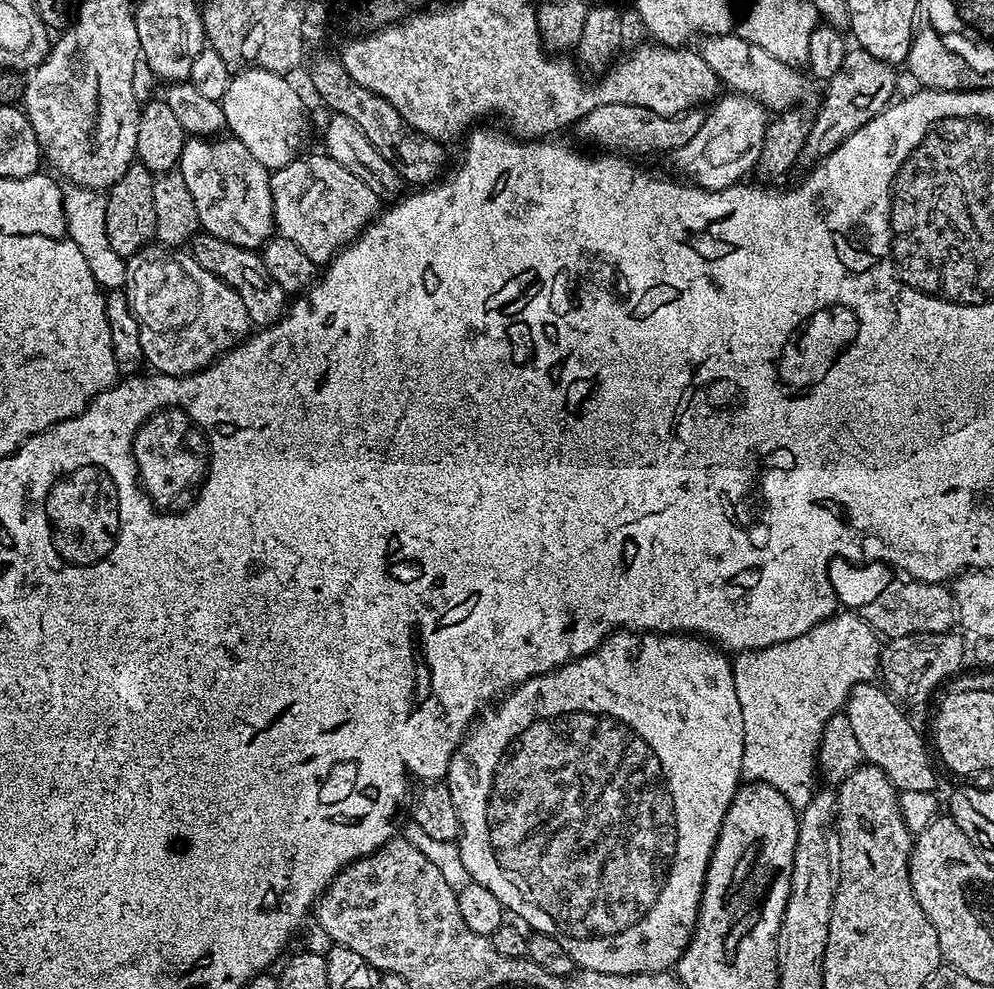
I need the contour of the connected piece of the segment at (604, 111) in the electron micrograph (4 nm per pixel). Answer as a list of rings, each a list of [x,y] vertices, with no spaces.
[[[611,104],[598,106],[590,110],[574,125],[574,131],[584,140],[597,144],[597,149],[611,150],[616,154],[633,154],[632,152],[664,152],[671,154],[678,146],[686,146],[694,134],[702,127],[705,113],[699,107],[689,108],[676,116],[654,114],[646,106],[637,104]]]

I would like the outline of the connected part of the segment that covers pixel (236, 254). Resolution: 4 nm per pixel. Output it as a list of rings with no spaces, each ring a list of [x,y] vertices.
[[[203,230],[196,233],[190,241],[191,259],[198,262],[210,274],[222,278],[226,286],[230,286],[242,298],[242,306],[246,306],[249,321],[256,326],[275,324],[286,311],[286,294],[274,278],[270,278],[270,270],[266,270],[264,257],[259,251],[251,248],[239,248],[234,242],[222,242],[222,238],[214,238]]]

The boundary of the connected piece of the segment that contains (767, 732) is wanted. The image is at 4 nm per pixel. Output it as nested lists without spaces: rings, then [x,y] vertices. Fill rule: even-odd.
[[[837,611],[828,620],[815,624],[809,632],[765,648],[739,653],[732,660],[734,686],[738,690],[738,706],[742,706],[744,731],[743,775],[749,781],[777,788],[797,810],[812,801],[812,775],[818,772],[817,753],[823,728],[831,716],[848,702],[855,684],[869,683],[880,666],[881,637],[855,611]]]

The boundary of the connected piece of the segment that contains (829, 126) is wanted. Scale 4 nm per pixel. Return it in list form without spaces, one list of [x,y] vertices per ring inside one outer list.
[[[856,46],[849,49],[846,58],[842,58],[842,70],[838,70],[838,74],[834,74],[834,78],[826,81],[828,88],[824,92],[824,101],[820,104],[816,116],[812,120],[812,129],[806,138],[806,142],[800,151],[799,163],[805,166],[817,164],[820,160],[825,160],[842,142],[846,142],[846,138],[850,134],[857,132],[862,126],[866,126],[866,122],[870,122],[876,115],[889,104],[893,103],[896,92],[896,72],[897,69],[891,64],[882,62],[878,58],[874,58],[868,51]]]

